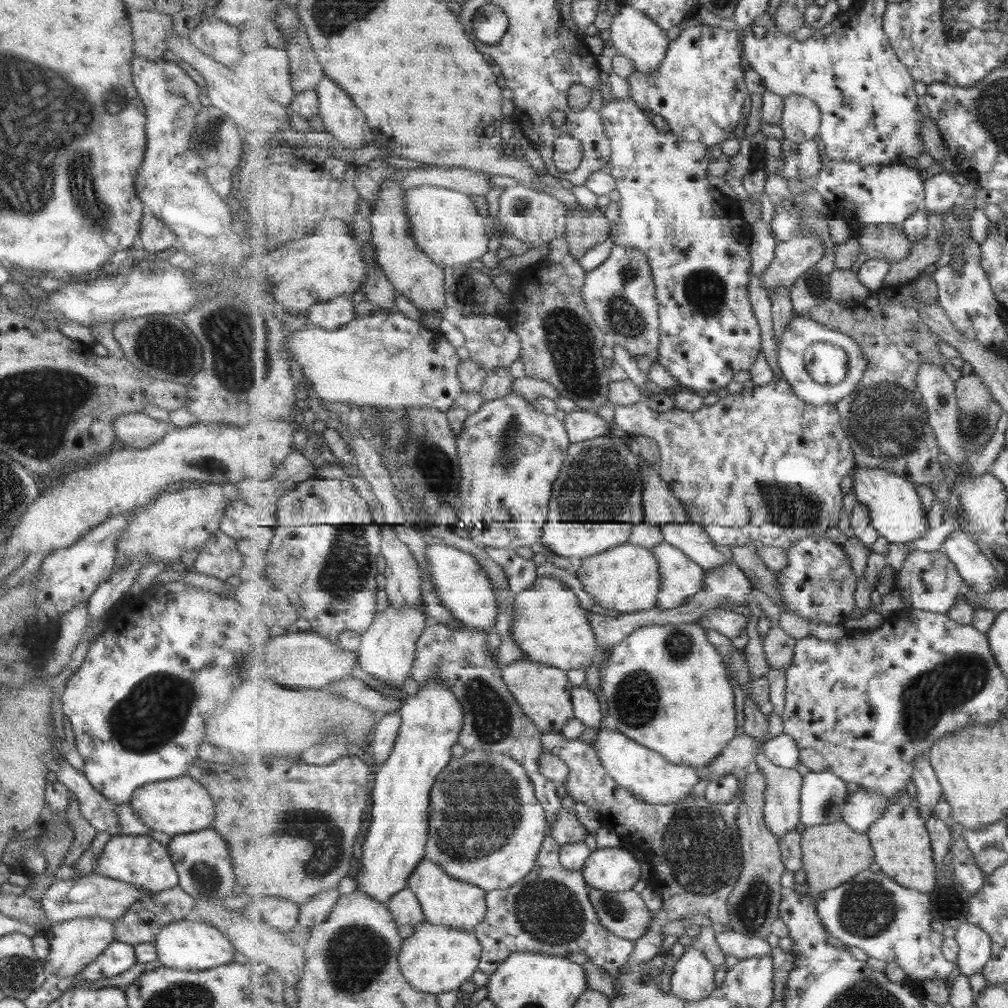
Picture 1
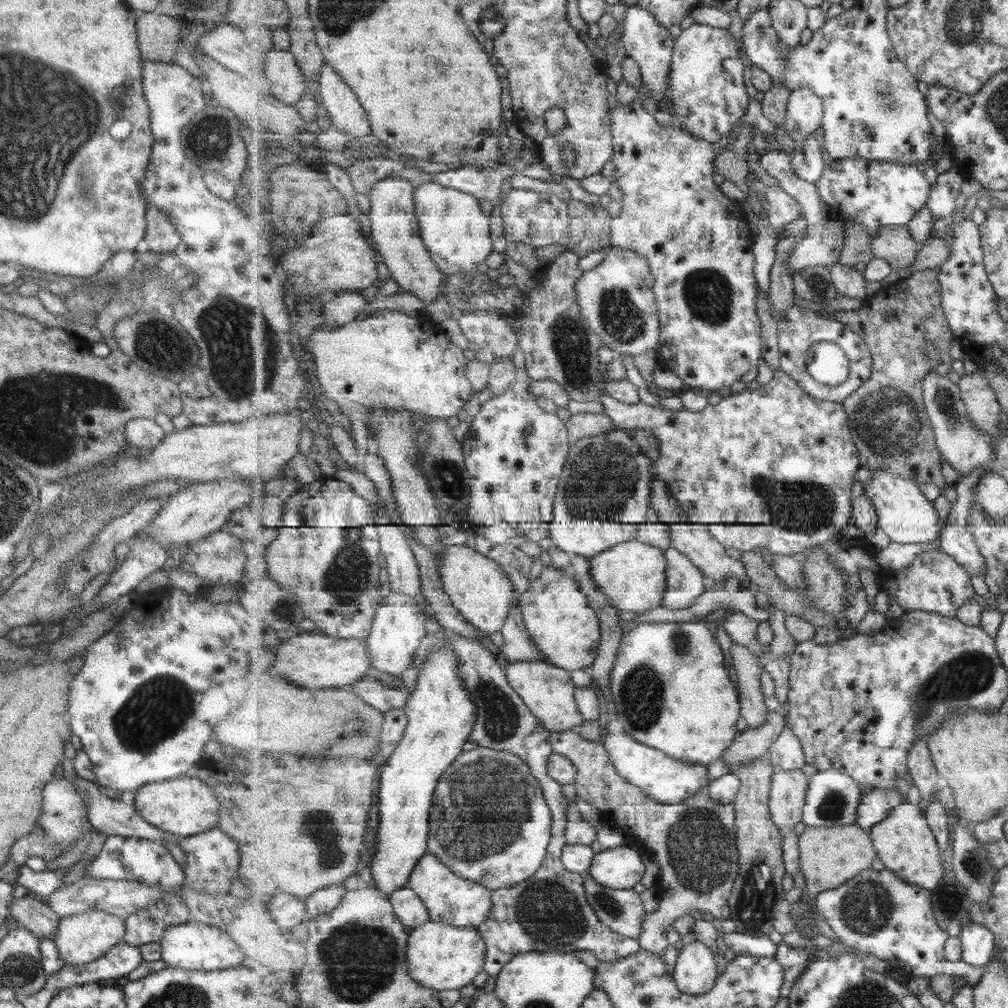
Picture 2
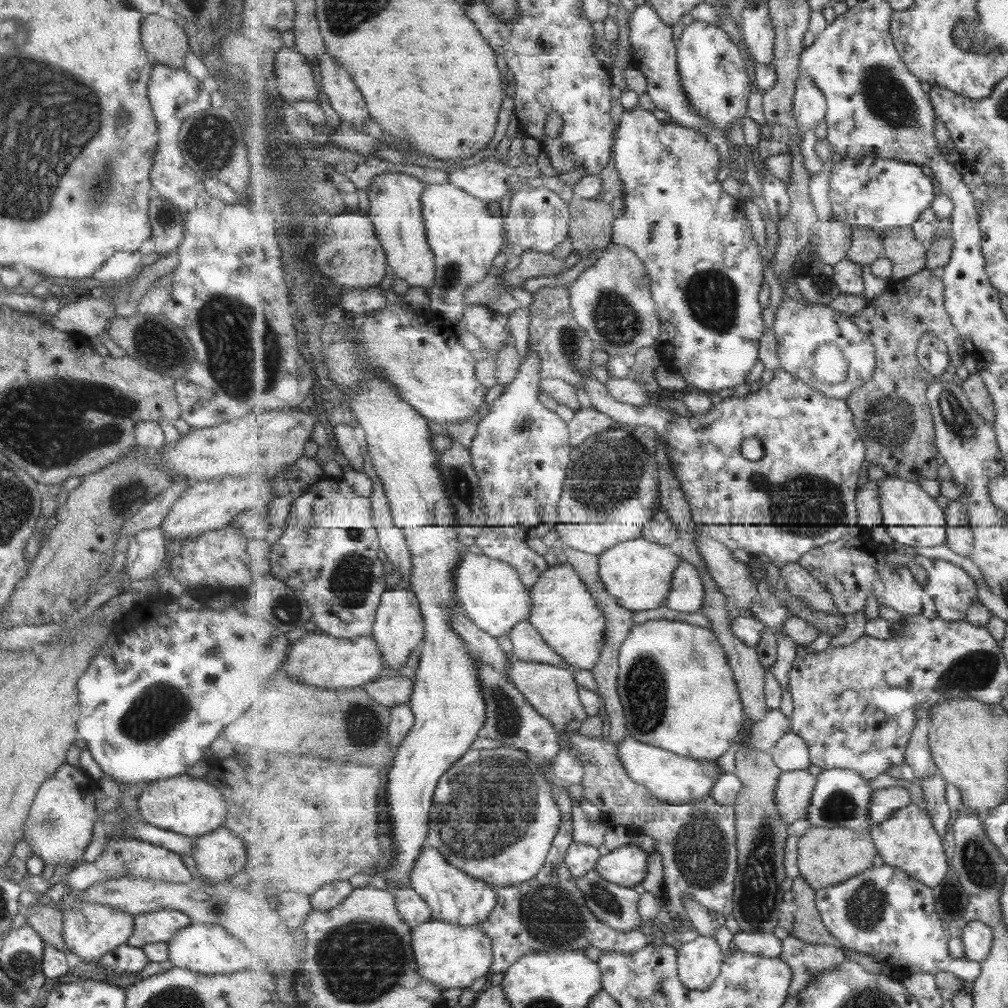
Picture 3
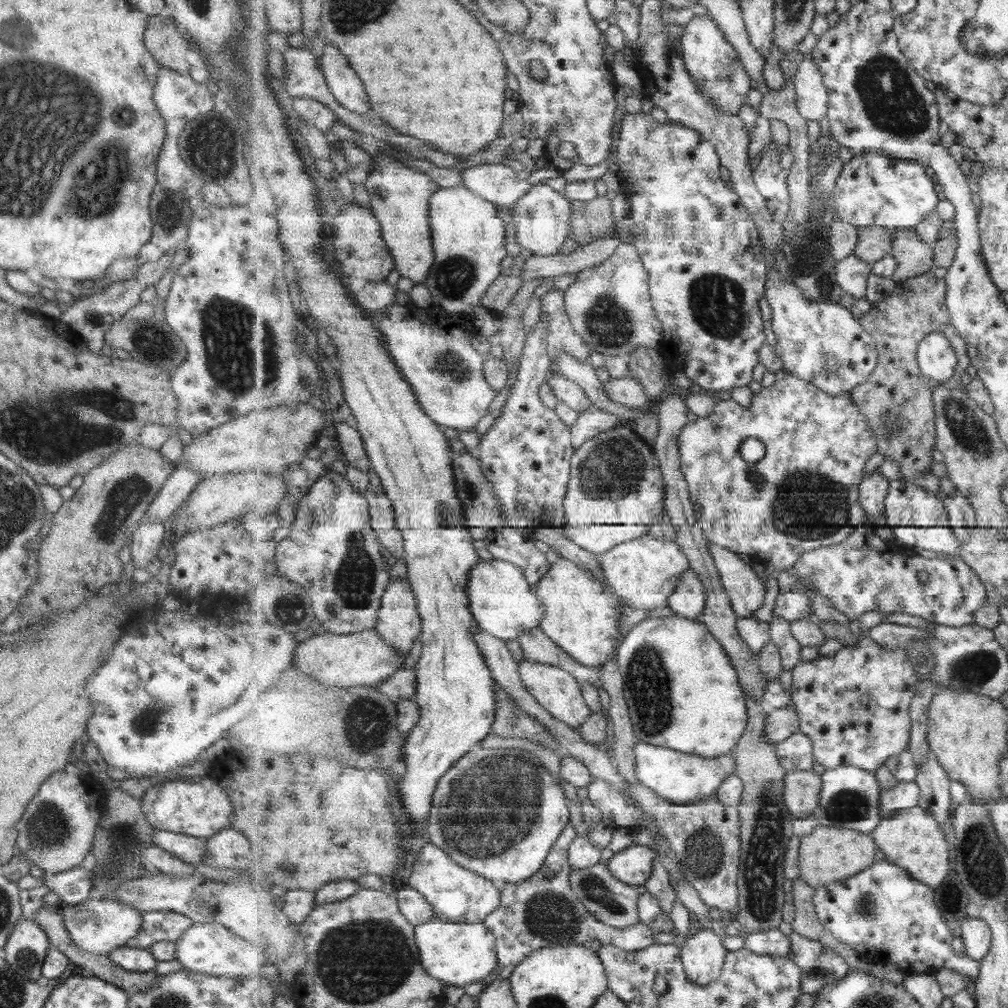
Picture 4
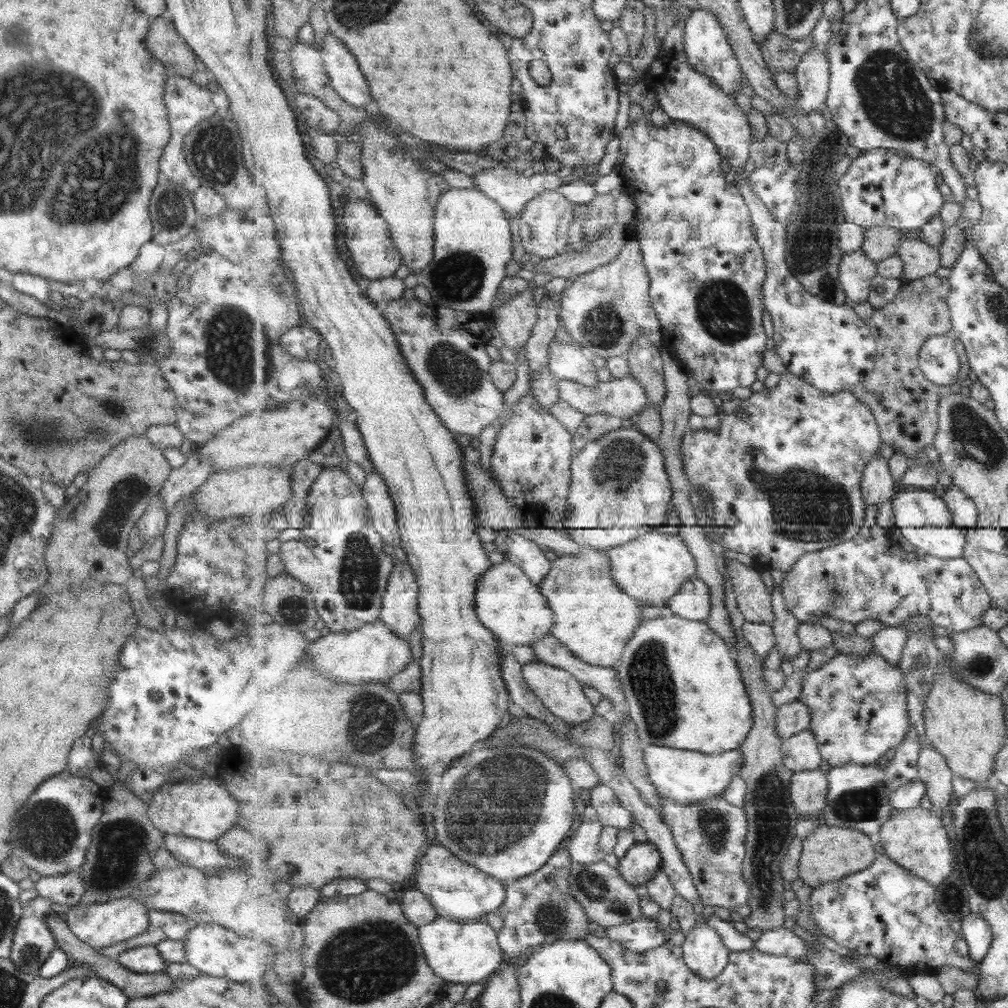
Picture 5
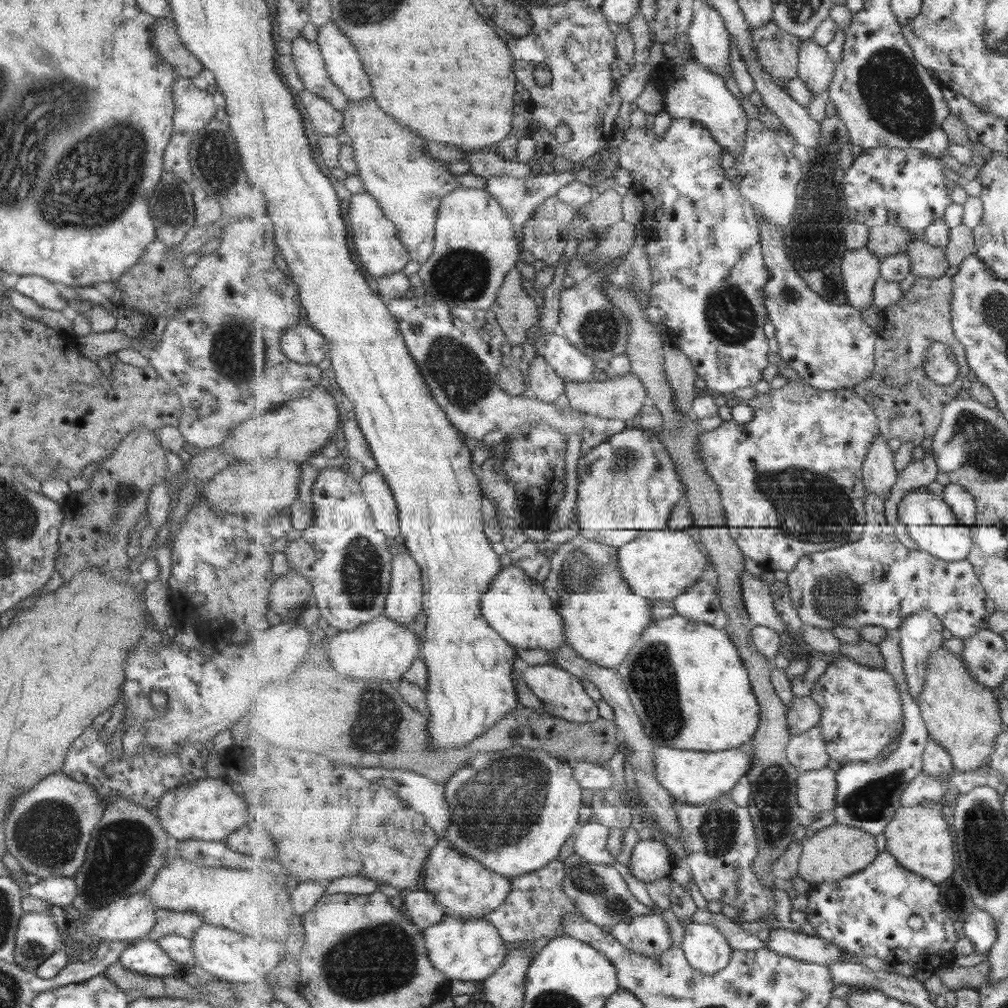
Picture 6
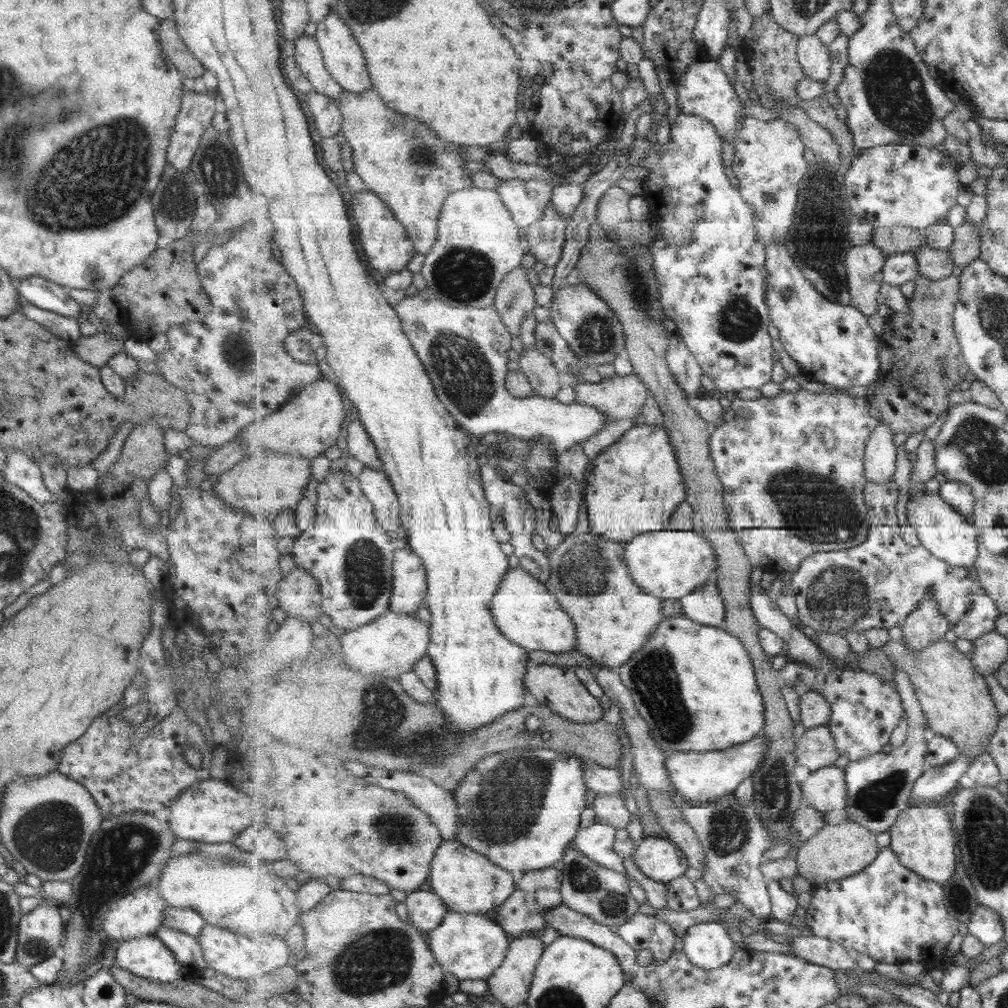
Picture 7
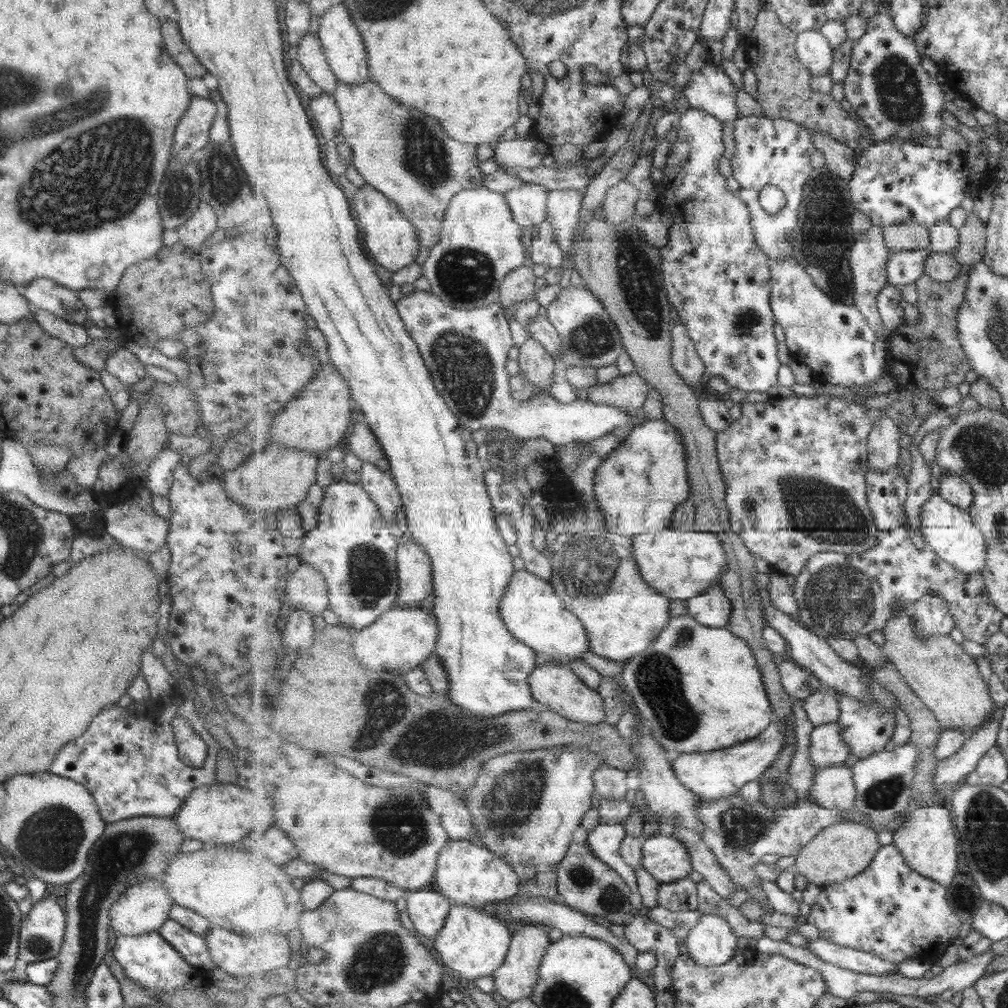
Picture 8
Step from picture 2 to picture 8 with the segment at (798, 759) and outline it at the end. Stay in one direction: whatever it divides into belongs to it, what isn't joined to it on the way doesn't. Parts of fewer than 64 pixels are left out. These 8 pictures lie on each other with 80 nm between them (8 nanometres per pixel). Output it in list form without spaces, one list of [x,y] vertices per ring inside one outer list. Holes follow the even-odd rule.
[[[836,723],[823,724],[811,731],[810,757],[817,768],[843,765],[852,754],[841,731]]]

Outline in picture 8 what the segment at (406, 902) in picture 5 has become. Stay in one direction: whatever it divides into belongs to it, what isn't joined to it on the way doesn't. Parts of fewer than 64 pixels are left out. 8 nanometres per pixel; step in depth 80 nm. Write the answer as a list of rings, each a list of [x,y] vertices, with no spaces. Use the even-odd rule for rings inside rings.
[[[434,888],[412,891],[407,896],[407,909],[414,928],[427,943],[436,940],[446,925],[452,901]]]

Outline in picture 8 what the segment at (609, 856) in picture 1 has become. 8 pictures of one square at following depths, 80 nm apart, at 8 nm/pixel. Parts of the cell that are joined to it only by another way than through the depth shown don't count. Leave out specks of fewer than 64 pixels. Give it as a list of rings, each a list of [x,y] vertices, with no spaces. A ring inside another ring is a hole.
[[[657,834],[644,842],[641,865],[660,883],[687,878],[694,870],[687,847],[679,838]]]

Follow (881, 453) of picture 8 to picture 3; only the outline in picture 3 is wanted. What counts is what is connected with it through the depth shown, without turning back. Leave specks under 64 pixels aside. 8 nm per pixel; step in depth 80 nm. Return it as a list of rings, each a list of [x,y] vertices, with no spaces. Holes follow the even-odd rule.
[[[868,481],[863,485],[858,491],[856,501],[860,530],[884,524],[880,503],[880,486],[877,481]]]

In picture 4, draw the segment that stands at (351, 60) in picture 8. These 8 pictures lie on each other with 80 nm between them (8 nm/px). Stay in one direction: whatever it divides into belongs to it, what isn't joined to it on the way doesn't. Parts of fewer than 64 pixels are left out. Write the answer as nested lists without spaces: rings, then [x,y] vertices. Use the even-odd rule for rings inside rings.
[[[332,44],[325,46],[321,56],[324,75],[330,89],[347,111],[366,114],[371,110],[363,82],[350,65],[348,58]]]

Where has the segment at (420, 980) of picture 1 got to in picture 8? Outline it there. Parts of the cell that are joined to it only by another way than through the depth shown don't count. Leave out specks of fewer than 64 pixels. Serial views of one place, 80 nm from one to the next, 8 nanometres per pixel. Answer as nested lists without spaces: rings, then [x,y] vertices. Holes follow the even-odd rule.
[[[453,904],[446,925],[441,929],[435,941],[430,943],[431,950],[449,972],[461,981],[475,980],[492,975],[506,961],[514,928],[505,926],[495,918],[490,909]]]

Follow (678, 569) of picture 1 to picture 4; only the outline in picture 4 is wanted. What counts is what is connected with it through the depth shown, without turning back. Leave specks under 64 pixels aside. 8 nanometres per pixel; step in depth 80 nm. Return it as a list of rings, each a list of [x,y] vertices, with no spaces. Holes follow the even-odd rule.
[[[692,569],[681,576],[675,593],[669,597],[668,607],[676,615],[698,619],[707,608],[706,588]]]

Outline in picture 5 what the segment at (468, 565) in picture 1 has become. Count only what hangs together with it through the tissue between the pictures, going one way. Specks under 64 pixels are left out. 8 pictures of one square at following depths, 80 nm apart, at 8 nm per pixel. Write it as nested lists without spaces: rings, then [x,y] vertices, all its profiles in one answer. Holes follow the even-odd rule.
[[[511,561],[494,564],[479,579],[477,604],[478,616],[483,625],[511,647],[532,647],[535,642],[553,636],[550,630],[555,628],[555,612],[547,603],[541,586],[533,583],[526,571]]]

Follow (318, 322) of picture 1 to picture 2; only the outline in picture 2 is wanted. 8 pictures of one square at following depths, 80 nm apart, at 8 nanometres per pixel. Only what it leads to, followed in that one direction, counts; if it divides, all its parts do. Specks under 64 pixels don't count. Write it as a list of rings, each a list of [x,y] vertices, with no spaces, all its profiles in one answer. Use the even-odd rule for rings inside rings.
[[[359,291],[342,293],[330,296],[322,304],[322,314],[326,321],[334,320],[339,326],[346,325],[360,318],[359,312],[367,306],[367,298],[364,298]]]

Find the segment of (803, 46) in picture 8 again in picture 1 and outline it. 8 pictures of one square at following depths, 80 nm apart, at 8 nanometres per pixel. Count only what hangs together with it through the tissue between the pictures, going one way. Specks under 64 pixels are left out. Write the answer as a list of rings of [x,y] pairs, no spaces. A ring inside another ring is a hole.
[[[793,94],[785,102],[784,116],[780,127],[784,138],[798,146],[807,141],[813,141],[820,135],[823,112],[813,99]]]

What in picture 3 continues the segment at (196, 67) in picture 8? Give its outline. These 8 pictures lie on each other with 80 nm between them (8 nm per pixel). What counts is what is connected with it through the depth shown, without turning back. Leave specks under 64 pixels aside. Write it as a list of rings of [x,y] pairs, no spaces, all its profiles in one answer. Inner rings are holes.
[[[157,13],[144,15],[140,22],[140,41],[151,62],[183,69],[182,58],[188,51],[188,44],[184,31],[171,17],[161,17]]]

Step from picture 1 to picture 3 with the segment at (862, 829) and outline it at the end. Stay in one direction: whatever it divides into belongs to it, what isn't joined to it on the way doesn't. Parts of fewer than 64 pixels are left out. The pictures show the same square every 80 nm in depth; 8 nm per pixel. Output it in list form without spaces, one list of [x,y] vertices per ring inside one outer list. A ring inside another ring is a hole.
[[[895,786],[875,789],[871,797],[870,820],[872,824],[882,823],[901,807],[913,805],[912,793],[905,787]]]

